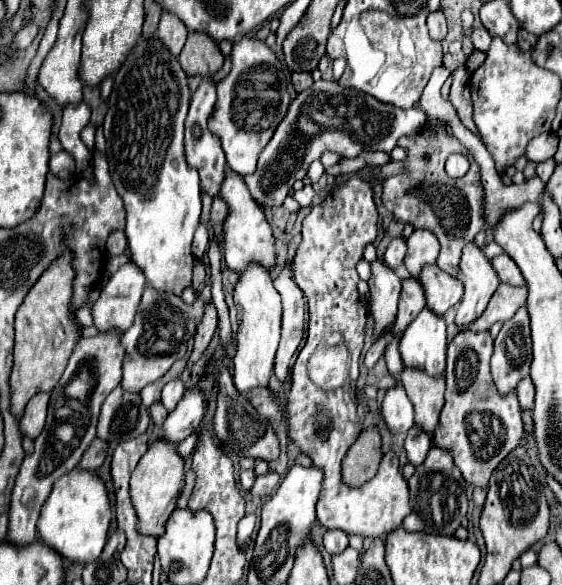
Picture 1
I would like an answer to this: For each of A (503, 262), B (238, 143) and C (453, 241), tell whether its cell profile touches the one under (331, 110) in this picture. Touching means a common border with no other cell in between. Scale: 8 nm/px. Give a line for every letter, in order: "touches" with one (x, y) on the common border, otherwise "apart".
A: apart
B: touches (267, 141)
C: touches (407, 137)

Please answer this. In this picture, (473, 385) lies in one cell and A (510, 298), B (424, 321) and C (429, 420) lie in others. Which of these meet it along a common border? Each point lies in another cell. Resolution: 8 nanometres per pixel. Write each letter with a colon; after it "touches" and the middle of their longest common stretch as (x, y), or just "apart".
A: touches (475, 331)
B: touches (445, 359)
C: touches (443, 403)

